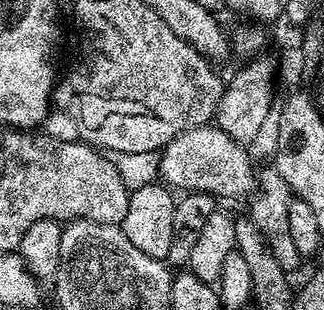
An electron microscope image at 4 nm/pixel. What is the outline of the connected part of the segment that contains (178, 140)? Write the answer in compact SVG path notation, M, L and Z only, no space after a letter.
M193 124L190 130L182 129L168 142L159 154L159 174L171 188L181 192L196 192L198 194L212 194L214 199L241 198L252 195L257 185L257 174L253 170L253 162L242 143L231 140L227 132L223 132L215 124Z

